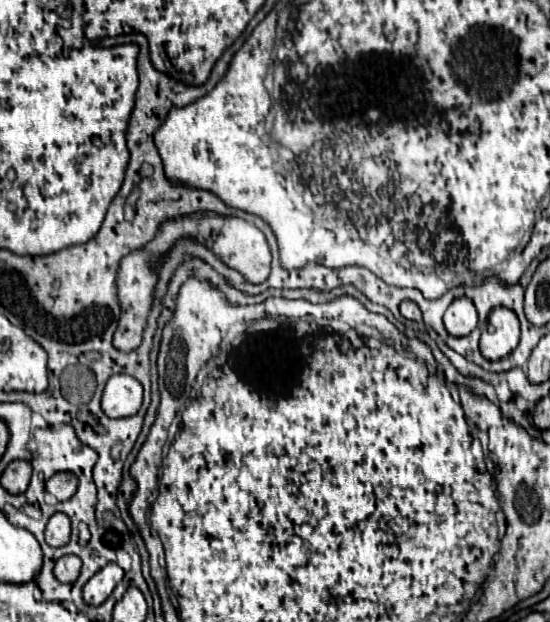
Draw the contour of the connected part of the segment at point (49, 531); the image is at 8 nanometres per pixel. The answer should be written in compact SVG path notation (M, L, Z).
M56 512L50 516L46 524L46 542L50 546L64 546L70 540L70 530L72 530L70 518L62 512Z

